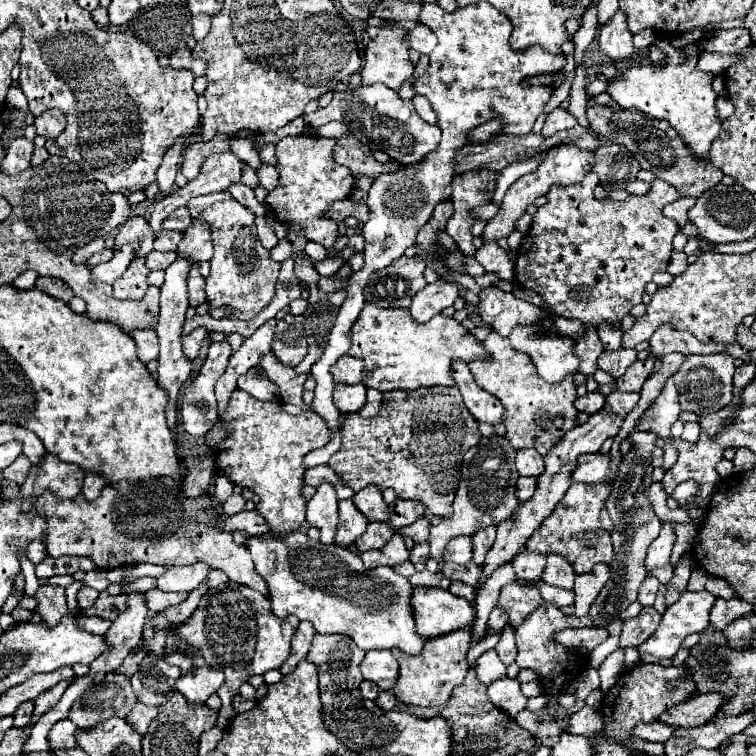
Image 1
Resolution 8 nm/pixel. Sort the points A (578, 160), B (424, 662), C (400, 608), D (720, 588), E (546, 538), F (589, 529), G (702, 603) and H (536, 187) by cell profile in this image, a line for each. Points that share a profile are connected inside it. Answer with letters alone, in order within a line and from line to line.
A H
B
C
D
E F
G

